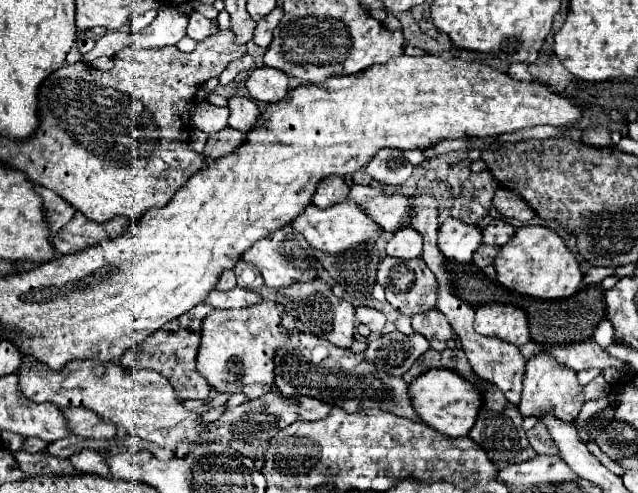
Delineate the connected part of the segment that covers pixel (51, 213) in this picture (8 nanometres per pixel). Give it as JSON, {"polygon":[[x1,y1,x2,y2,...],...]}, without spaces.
{"polygon":[[36,187,36,191,42,195,44,199,44,207,46,207,46,221,52,229,52,233,58,233,76,213,76,209,66,203,62,197,58,197,58,193,50,191,50,189,40,189]]}

